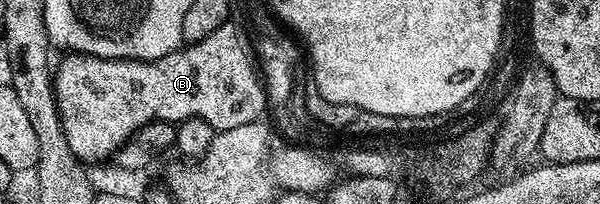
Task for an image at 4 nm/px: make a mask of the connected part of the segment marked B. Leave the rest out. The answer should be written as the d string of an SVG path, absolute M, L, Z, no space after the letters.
M230 22L219 26L215 30L211 30L211 34L207 34L207 38L186 43L180 50L167 54L158 60L151 61L108 60L107 58L99 58L98 56L84 56L82 52L62 55L65 57L62 58L61 65L55 68L55 71L52 73L53 95L57 99L57 113L61 117L62 133L67 140L67 146L71 148L71 154L86 166L100 165L114 155L119 146L119 141L124 142L128 140L138 128L142 128L145 124L152 124L154 120L180 122L192 116L198 116L204 122L209 122L216 133L235 130L235 126L247 126L248 124L260 121L262 119L261 111L264 113L267 108L265 86L263 77L259 71L259 64L255 59L254 41L251 39L250 33L246 32L236 22Z

